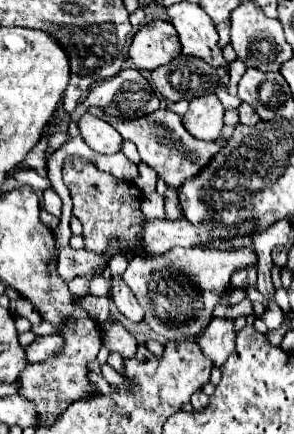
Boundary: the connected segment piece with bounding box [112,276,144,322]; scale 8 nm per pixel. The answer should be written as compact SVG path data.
M116 276L112 278L112 300L118 306L120 314L126 316L132 322L140 322L144 318L144 310L138 304L138 300L134 298L134 294L130 294L126 290L126 286L122 286L122 278Z

